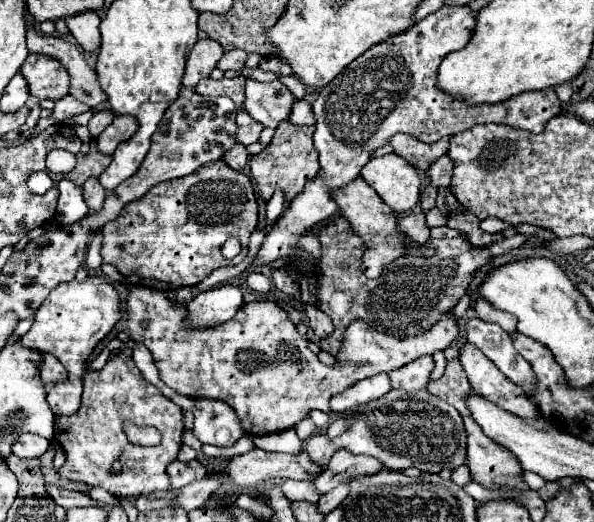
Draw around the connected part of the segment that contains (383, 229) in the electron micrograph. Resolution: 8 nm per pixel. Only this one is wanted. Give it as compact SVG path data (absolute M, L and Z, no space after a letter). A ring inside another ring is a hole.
M361 177L353 179L345 187L333 189L331 197L339 205L341 215L349 219L349 223L355 229L355 233L361 235L363 241L367 243L367 251L363 255L363 265L361 265L363 273L369 279L379 277L383 265L391 263L393 259L397 259L403 253L403 235L397 231L397 215L393 211L389 211L387 207L383 207L381 197Z

